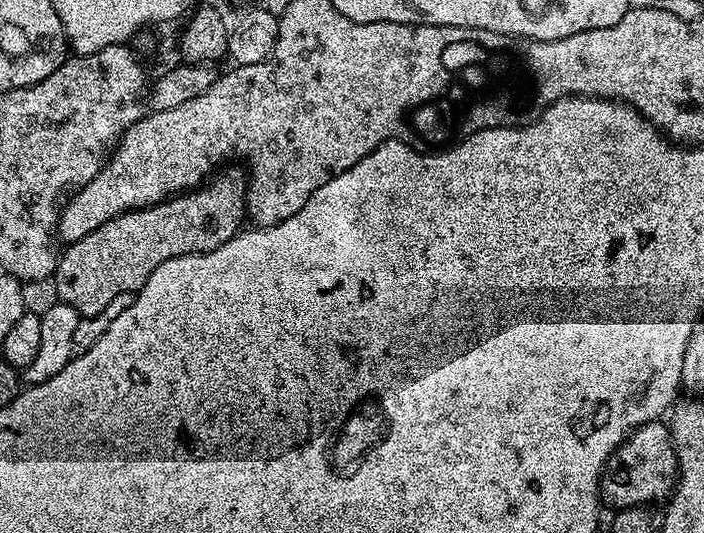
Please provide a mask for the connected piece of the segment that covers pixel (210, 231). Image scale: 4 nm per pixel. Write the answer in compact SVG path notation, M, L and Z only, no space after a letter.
M225 167L201 187L172 196L161 204L124 212L86 234L86 238L71 241L56 265L55 299L74 306L82 318L93 316L106 310L118 294L139 292L146 278L169 258L218 250L218 246L233 240L241 231L240 223L246 220L244 195L248 192L247 175L236 168L239 167Z

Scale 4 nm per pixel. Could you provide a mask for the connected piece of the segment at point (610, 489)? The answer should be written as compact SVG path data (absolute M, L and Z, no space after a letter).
M651 420L649 424L635 428L632 435L612 451L612 457L609 458L608 465L604 467L604 473L600 476L600 499L607 507L609 504L612 510L648 506L653 503L651 500L664 502L672 495L677 475L678 462L676 461L671 427L660 420Z

